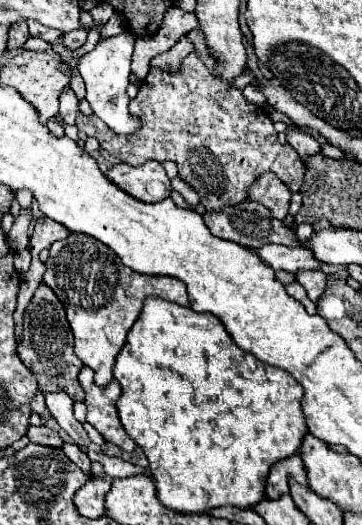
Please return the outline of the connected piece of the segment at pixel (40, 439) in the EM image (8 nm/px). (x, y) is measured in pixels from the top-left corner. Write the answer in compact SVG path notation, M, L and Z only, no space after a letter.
M30 425L28 427L28 439L32 441L32 443L42 443L42 445L48 445L48 447L62 447L62 437L56 433L56 431L52 431L52 429L48 429L46 425L40 425L40 427L34 427L34 425Z

